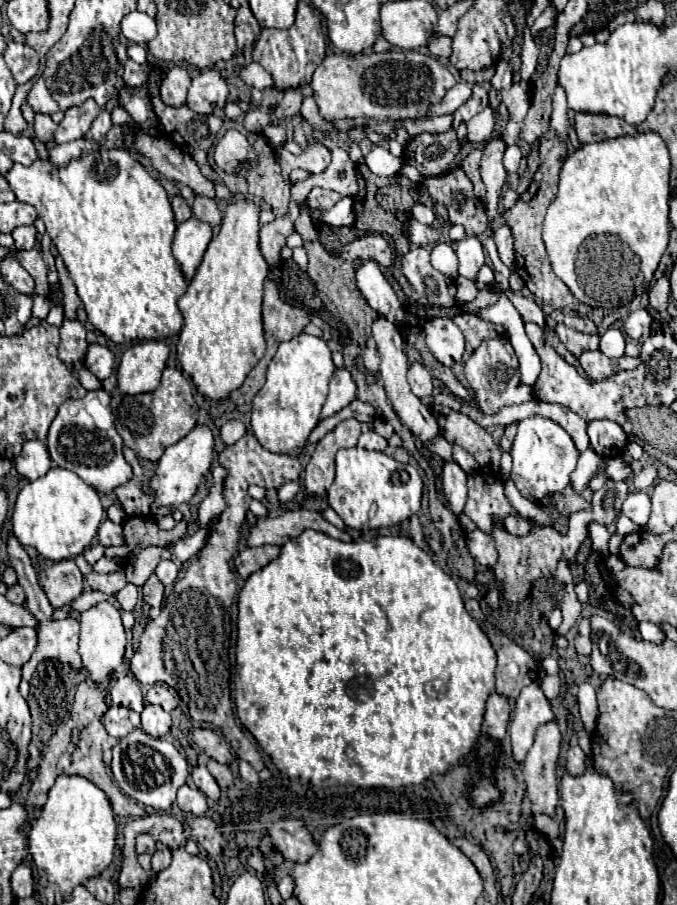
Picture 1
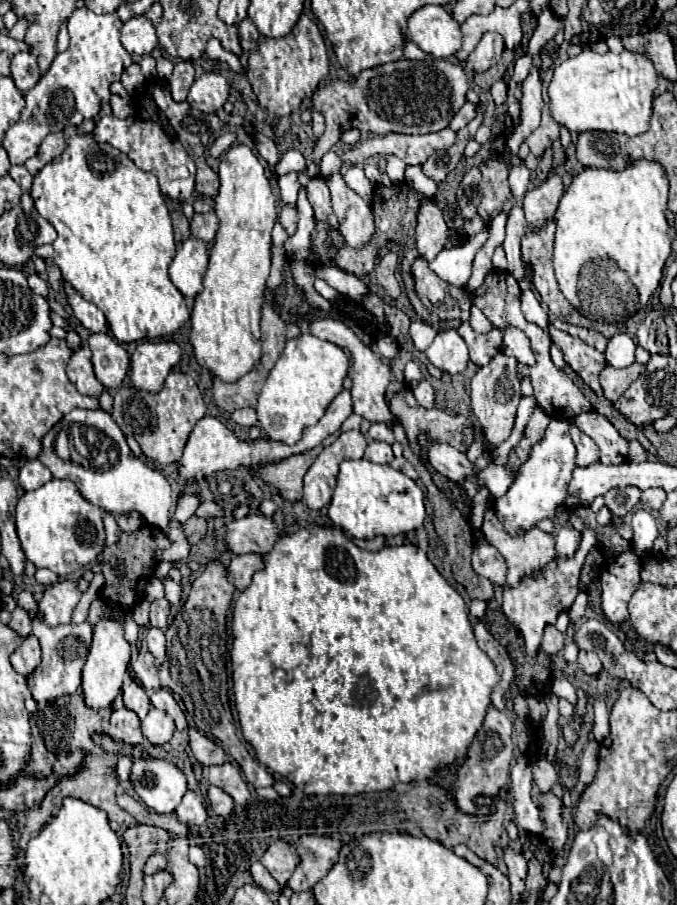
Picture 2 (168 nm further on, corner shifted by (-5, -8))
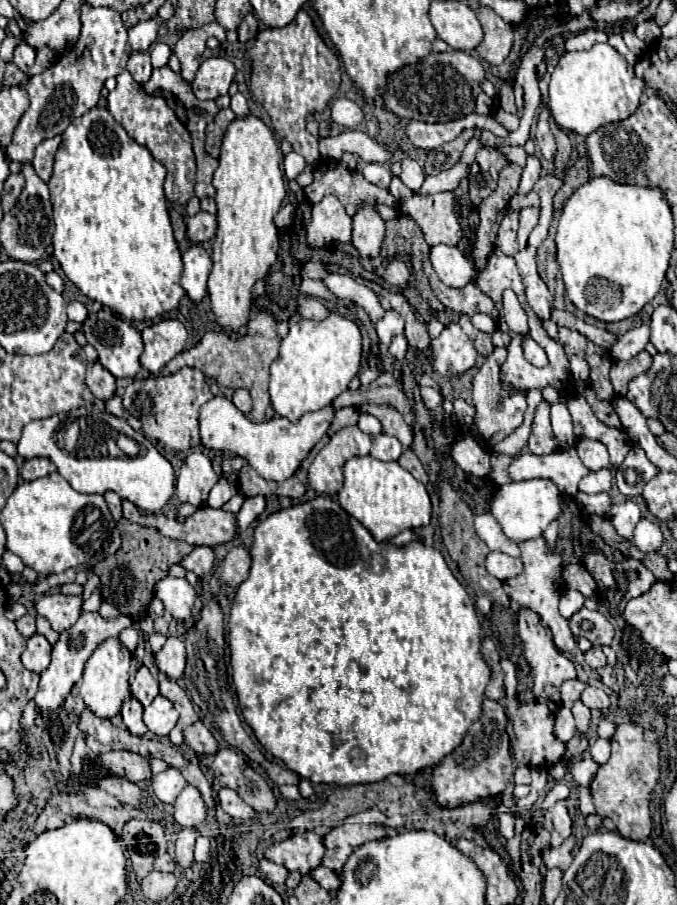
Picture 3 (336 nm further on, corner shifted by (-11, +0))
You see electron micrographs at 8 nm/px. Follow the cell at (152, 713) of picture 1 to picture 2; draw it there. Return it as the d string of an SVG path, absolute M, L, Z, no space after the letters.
M150 708L150 712L142 720L142 734L152 744L164 746L170 742L172 734L174 734L174 720L166 712Z

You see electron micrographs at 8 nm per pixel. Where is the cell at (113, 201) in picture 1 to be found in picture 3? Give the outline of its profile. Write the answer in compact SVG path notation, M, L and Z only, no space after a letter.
M96 106L84 116L74 118L64 130L48 182L56 224L53 257L60 262L68 280L90 300L108 306L128 322L154 322L166 312L176 310L186 296L180 286L182 258L166 208L164 176L166 168L144 146L134 142L106 108Z

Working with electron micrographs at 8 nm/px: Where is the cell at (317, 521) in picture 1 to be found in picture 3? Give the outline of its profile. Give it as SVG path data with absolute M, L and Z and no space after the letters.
M124 500L122 502L122 512L124 512L124 518L134 522L134 524L144 524L144 526L152 526L156 530L160 530L164 536L168 538L178 538L178 540L184 540L192 546L218 546L218 544L228 544L236 538L238 534L238 526L236 526L236 514L234 512L224 512L224 510L212 510L212 508L200 508L196 514L192 514L186 522L178 522L178 520L172 520L172 518L166 518L164 514L142 514L132 502Z

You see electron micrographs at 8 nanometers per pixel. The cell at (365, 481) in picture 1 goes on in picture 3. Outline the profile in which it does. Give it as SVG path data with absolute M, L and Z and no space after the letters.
M356 456L344 464L344 486L338 492L338 504L368 528L376 542L390 540L406 528L428 526L432 514L430 496L422 482L398 462L382 462L372 456Z

